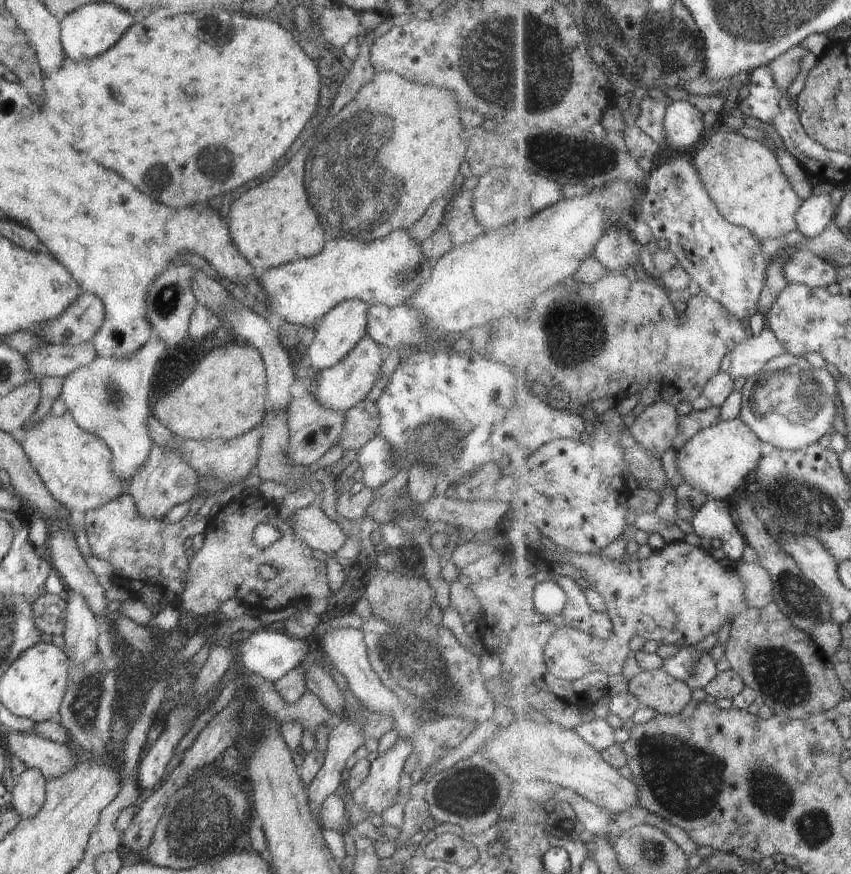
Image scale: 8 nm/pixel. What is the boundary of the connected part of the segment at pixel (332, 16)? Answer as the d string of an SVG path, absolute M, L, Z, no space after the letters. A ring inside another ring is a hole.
M345 6L324 8L316 20L317 33L336 49L342 49L350 40L357 38L364 30L361 28L359 15Z

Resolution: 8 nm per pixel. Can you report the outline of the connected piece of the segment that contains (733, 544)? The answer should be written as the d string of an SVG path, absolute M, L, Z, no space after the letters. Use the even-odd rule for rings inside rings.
M710 500L691 524L694 533L701 539L702 548L710 550L711 540L717 538L723 543L727 559L744 560L744 552L749 544L743 531L740 532L730 508L728 501Z

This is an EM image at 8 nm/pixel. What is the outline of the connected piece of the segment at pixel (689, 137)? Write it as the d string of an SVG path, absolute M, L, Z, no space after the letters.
M674 101L666 114L668 144L665 147L684 154L686 148L702 139L706 130L704 112L692 101Z

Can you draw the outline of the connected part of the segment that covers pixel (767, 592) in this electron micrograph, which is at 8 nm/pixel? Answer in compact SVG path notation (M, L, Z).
M760 563L739 564L736 567L738 574L746 582L747 607L767 608L775 602L775 586L772 574Z

